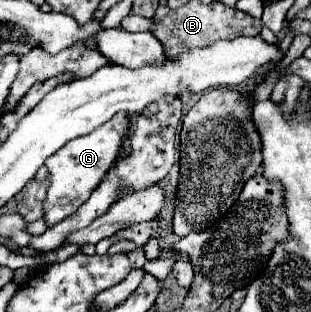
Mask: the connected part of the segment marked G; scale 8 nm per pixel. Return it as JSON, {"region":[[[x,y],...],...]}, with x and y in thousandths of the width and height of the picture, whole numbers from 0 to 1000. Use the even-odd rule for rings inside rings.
{"region":[[[376,362],[357,388],[312,407],[286,433],[222,452],[215,465],[203,465],[203,478],[190,478],[190,490],[164,497],[145,516],[145,535],[151,535],[158,574],[164,574],[151,631],[138,644],[138,683],[145,683],[138,702],[145,702],[151,728],[170,728],[177,715],[190,715],[209,696],[222,696],[228,683],[241,683],[293,631],[299,606],[312,606],[325,574],[350,554],[350,542],[383,510],[395,452],[415,426],[415,401],[421,401],[421,369]]]}

